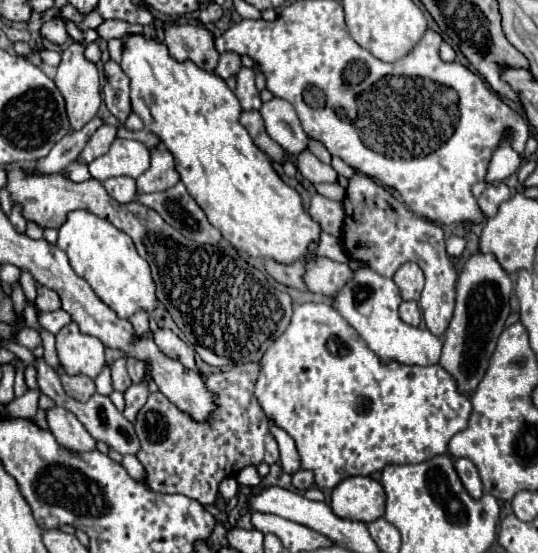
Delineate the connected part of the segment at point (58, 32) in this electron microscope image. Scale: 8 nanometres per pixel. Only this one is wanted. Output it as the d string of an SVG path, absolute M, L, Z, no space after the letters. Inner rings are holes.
M55 18L55 20L45 22L45 24L41 26L41 34L43 34L47 40L55 42L55 44L63 44L63 42L69 38L69 34L67 34L67 30L65 30L65 22L63 22L61 18Z

